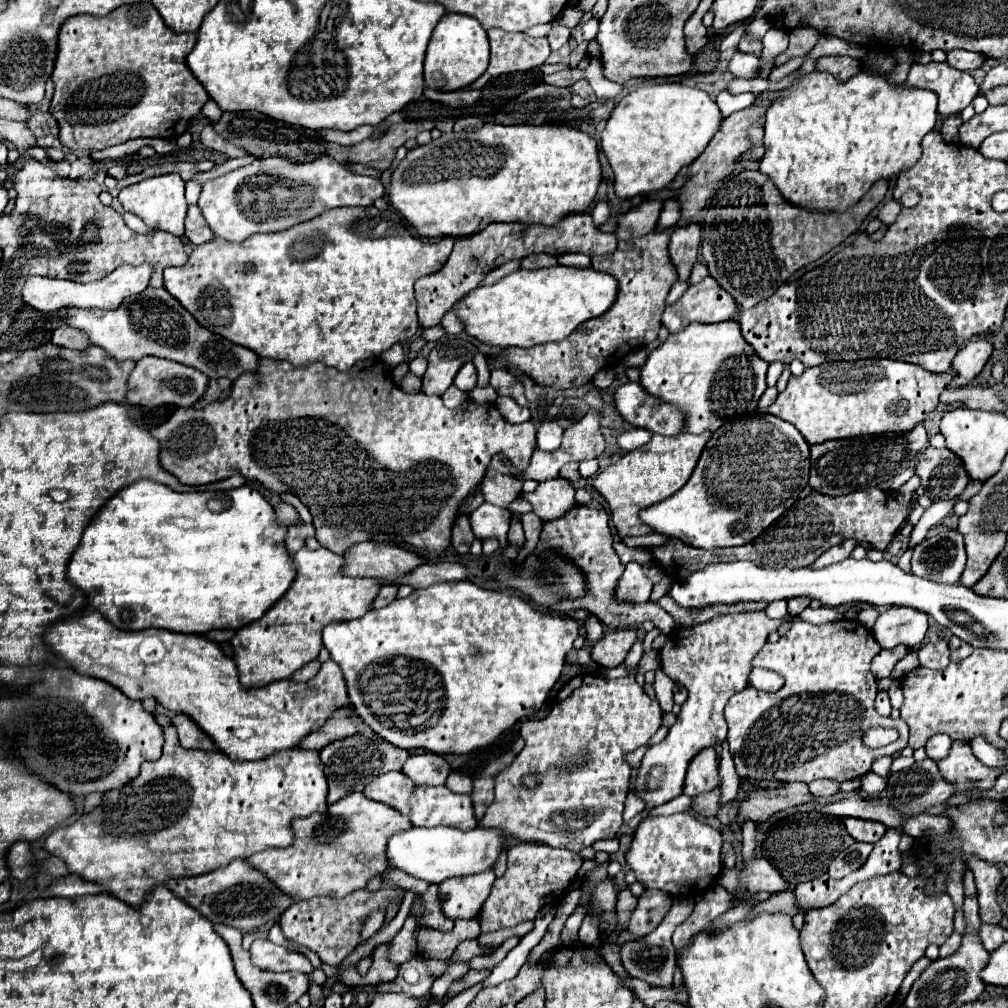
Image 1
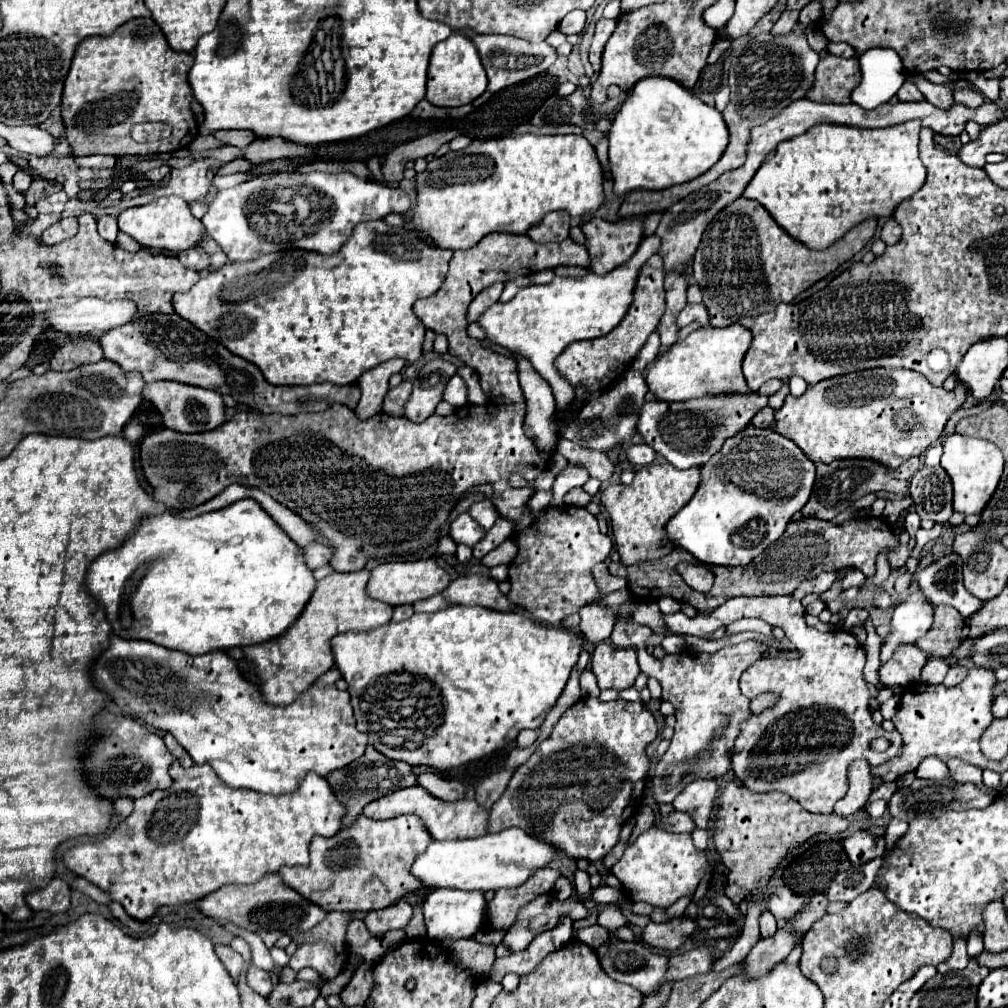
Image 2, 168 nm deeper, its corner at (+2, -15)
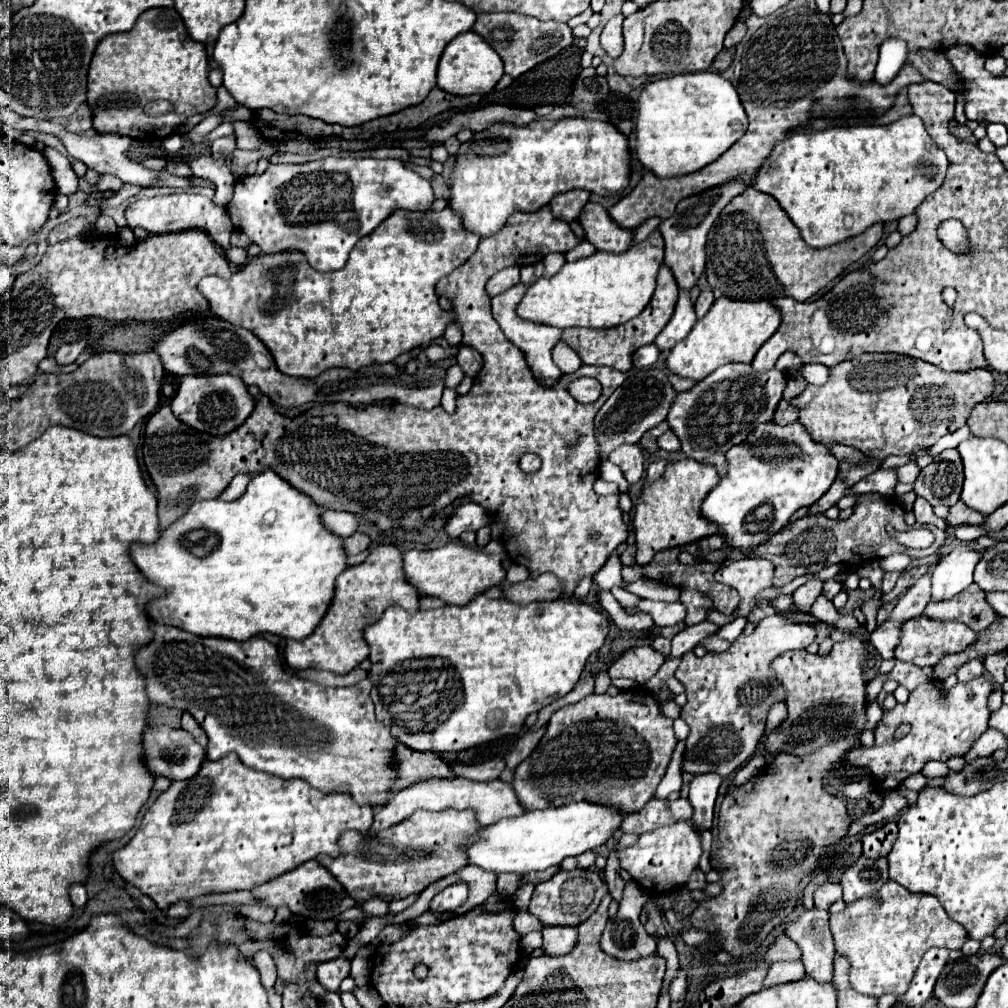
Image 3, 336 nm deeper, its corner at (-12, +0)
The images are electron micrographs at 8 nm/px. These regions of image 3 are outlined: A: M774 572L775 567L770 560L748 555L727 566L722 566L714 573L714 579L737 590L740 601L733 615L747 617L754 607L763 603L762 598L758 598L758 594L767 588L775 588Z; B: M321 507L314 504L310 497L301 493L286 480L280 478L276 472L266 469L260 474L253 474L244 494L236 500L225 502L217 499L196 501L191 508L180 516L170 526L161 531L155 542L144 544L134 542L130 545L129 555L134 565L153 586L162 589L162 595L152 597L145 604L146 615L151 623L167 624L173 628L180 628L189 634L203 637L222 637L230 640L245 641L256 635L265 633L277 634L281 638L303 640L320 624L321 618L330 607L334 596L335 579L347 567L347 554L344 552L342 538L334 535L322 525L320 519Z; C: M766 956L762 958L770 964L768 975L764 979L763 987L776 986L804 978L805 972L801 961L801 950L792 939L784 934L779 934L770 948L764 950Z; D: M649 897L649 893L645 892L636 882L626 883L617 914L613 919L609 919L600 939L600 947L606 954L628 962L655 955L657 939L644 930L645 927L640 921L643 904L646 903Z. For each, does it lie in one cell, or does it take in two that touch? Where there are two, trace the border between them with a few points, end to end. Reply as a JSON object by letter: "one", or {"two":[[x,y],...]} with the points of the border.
{"A":"one","B":"one","C":{"two":[[800,960],[774,960],[770,964]]},"D":"one"}

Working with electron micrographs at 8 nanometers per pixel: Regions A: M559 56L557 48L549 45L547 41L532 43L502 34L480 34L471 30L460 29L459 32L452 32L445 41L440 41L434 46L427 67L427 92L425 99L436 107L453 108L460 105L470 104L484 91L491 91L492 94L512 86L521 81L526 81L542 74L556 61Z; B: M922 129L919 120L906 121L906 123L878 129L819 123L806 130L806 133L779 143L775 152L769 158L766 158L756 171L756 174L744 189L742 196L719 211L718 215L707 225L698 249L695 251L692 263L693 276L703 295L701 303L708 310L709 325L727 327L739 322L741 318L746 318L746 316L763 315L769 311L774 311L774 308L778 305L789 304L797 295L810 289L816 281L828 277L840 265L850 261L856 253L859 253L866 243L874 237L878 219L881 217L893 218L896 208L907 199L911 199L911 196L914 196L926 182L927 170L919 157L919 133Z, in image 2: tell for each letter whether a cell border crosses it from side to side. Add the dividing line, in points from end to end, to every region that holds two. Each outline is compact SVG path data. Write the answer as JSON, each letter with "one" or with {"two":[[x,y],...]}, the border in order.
{"A":{"two":[[459,32],[461,31],[469,38],[477,51],[488,81],[487,89]]},"B":{"two":[[742,196],[755,200],[788,234],[815,250],[831,245],[867,218],[877,220]]}}

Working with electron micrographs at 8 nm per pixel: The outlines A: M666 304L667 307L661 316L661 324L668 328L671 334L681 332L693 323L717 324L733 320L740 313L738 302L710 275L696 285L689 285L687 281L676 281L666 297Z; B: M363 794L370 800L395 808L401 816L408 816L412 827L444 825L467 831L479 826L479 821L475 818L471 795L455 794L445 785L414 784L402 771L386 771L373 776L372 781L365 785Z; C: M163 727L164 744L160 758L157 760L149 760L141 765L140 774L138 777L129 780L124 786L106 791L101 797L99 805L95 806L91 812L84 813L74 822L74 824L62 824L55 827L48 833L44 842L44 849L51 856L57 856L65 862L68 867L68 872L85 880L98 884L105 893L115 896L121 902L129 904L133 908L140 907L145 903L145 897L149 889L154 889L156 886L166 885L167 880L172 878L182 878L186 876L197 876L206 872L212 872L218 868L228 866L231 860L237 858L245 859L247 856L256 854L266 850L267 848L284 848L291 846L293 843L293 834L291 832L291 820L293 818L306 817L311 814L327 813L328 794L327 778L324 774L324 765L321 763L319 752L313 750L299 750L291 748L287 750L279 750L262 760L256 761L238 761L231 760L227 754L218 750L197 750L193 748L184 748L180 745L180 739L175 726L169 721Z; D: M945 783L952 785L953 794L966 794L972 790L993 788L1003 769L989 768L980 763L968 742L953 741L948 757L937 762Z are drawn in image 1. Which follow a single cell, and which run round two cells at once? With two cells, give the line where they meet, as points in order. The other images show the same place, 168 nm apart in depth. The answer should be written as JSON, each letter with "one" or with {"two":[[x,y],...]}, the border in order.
{"A":{"two":[[689,285],[675,301],[667,305]]},"B":"one","C":"one","D":"one"}

